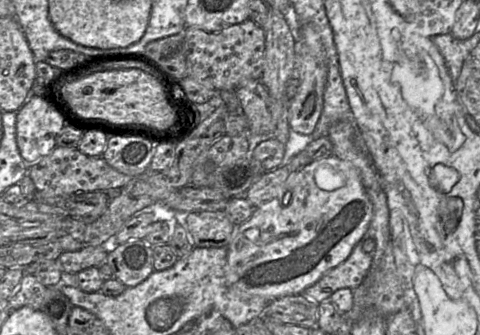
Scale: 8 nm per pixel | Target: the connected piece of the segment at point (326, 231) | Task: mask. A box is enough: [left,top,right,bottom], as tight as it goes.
[226,155,373,301]

